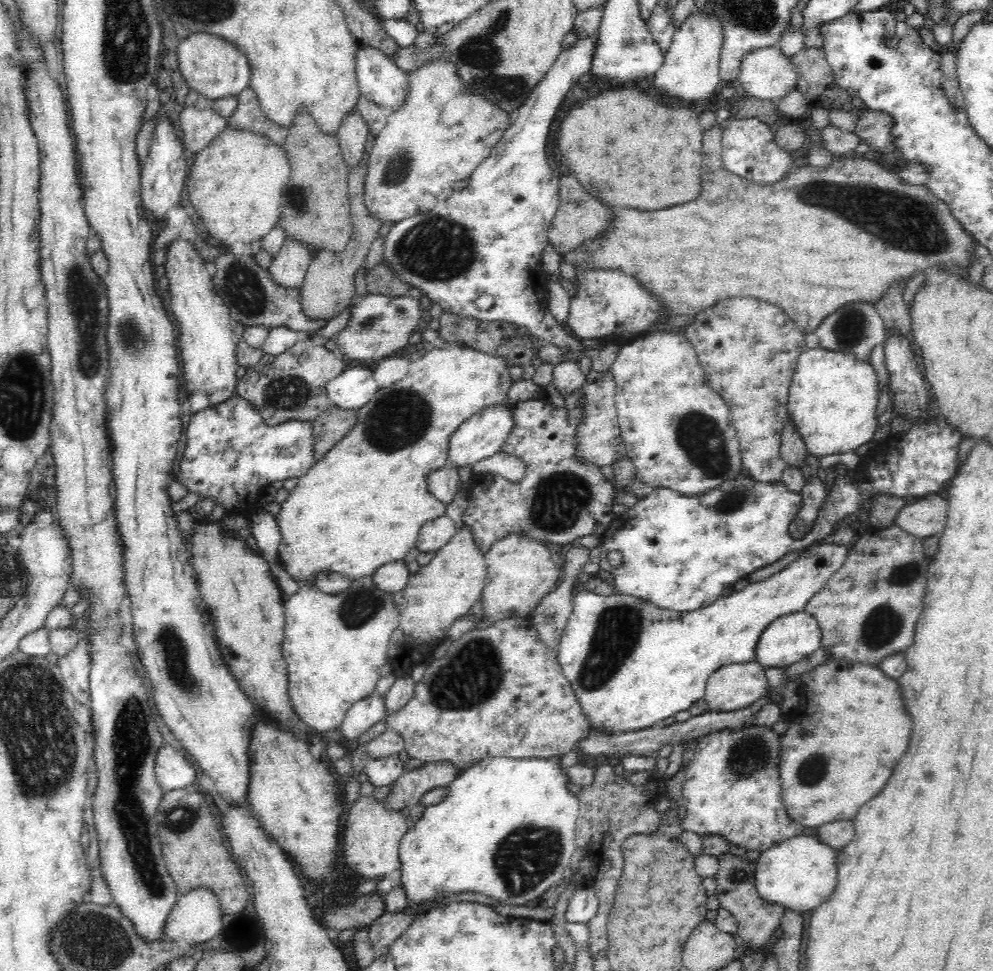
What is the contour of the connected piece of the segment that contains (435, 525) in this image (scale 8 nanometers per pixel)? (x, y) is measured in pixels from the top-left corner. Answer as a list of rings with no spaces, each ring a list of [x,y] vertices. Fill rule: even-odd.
[[[448,515],[430,519],[420,529],[416,548],[419,552],[436,552],[440,550],[456,532],[456,525]]]

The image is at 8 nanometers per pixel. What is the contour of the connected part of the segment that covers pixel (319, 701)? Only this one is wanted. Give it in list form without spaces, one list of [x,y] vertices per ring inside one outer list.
[[[372,577],[348,579],[346,590],[338,594],[326,594],[313,584],[301,584],[295,594],[283,601],[285,638],[282,654],[288,671],[288,694],[294,711],[304,724],[317,732],[340,728],[354,702],[374,692],[380,670],[388,663],[390,638],[400,620],[393,592],[380,589]]]

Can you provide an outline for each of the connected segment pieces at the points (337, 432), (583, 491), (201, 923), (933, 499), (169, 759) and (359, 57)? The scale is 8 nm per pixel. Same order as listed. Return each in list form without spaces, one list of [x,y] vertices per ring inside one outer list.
[[[330,404],[319,418],[311,422],[314,432],[314,460],[322,458],[356,422],[357,412]]]
[[[543,396],[520,401],[514,406],[515,426],[499,451],[502,454],[518,457],[522,461],[525,466],[524,478],[512,483],[510,479],[496,473],[482,476],[480,488],[468,490],[470,501],[461,516],[464,524],[472,527],[474,541],[482,553],[486,554],[490,546],[505,537],[511,530],[520,530],[541,542],[551,541],[569,547],[582,536],[590,536],[590,534],[600,536],[617,517],[617,514],[612,512],[616,494],[614,484],[604,476],[601,466],[584,463],[582,457],[578,455],[578,432],[586,418],[587,411],[580,400],[574,408],[556,405]]]
[[[208,886],[181,894],[169,917],[165,933],[172,941],[185,940],[190,945],[214,938],[222,930],[223,910],[220,898]]]
[[[937,495],[924,497],[908,504],[898,512],[896,522],[901,529],[919,539],[943,532],[948,512],[948,501]]]
[[[163,744],[155,758],[155,777],[165,795],[169,790],[196,786],[199,769],[188,763],[183,750],[179,747]]]
[[[356,43],[355,73],[360,94],[387,112],[406,96],[407,73],[372,45]]]

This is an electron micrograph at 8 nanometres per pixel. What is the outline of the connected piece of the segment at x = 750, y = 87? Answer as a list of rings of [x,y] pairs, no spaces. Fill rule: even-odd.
[[[767,46],[746,53],[736,78],[749,95],[778,102],[796,90],[797,76],[791,59],[778,46]]]

